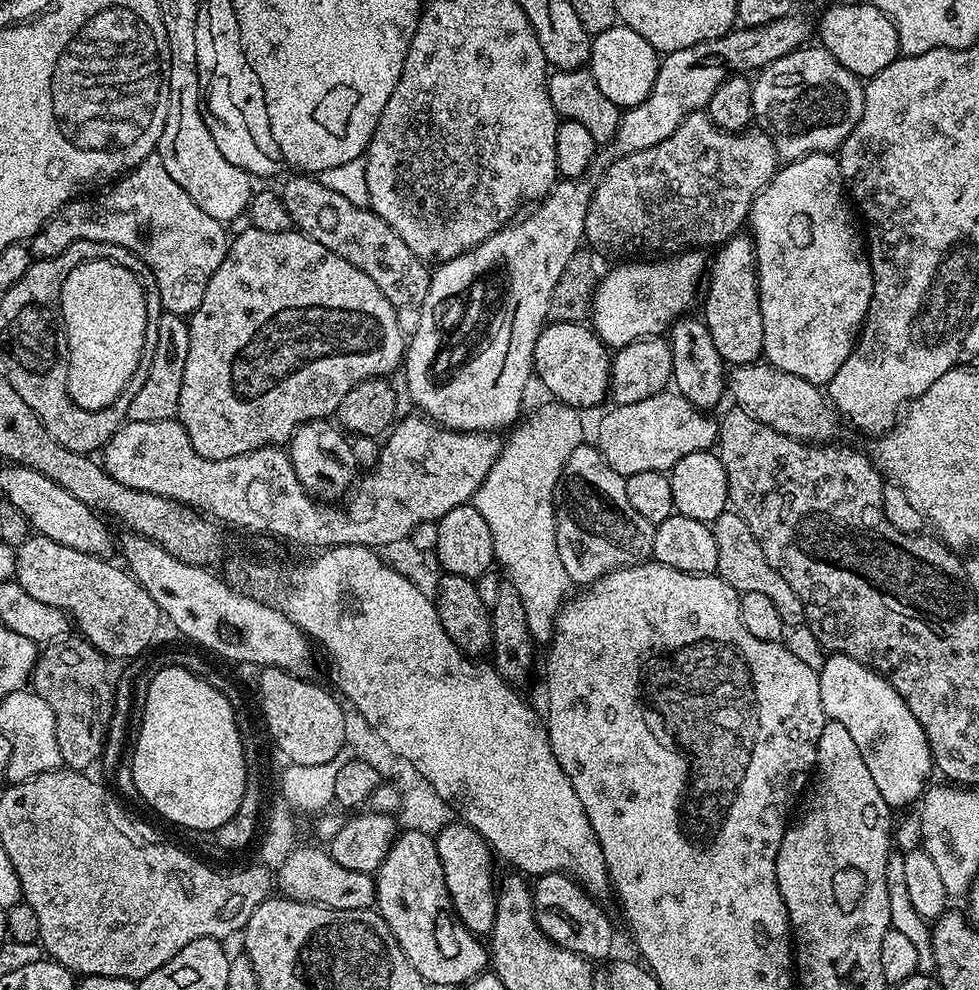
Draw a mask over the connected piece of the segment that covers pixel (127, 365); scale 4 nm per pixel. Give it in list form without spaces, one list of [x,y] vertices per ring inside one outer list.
[[[85,260],[66,276],[60,291],[60,312],[67,334],[68,370],[67,392],[71,400],[82,409],[104,409],[116,400],[122,387],[137,369],[141,354],[146,347],[148,308],[145,288],[132,272],[109,260]]]

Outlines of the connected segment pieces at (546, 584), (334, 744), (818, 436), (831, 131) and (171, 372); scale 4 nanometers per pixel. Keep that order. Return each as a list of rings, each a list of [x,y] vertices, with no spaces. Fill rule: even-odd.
[[[552,402],[545,412],[528,421],[525,419],[515,429],[517,432],[509,438],[508,444],[506,440],[501,447],[494,466],[474,497],[478,514],[482,514],[486,526],[490,526],[495,563],[508,571],[505,572],[507,579],[518,590],[526,610],[528,629],[536,642],[551,641],[560,605],[569,595],[570,581],[562,566],[562,558],[558,558],[554,497],[568,455],[586,440],[580,415],[570,404]]]
[[[261,668],[258,694],[260,708],[264,711],[264,724],[273,742],[289,756],[291,763],[321,766],[329,763],[344,747],[345,705],[322,685],[311,684],[303,675],[286,672],[282,668]]]
[[[772,364],[735,365],[727,377],[726,388],[739,407],[757,416],[766,426],[793,436],[795,440],[828,442],[836,432],[838,416],[827,395],[817,385],[806,382],[806,378],[786,374],[786,370],[778,370]]]
[[[805,46],[803,48],[795,48],[790,54],[786,54],[782,58],[778,58],[772,64],[759,69],[758,75],[752,80],[752,114],[755,123],[768,135],[774,142],[776,147],[776,155],[781,161],[791,162],[800,160],[803,156],[809,156],[815,152],[831,152],[835,153],[840,145],[850,134],[850,130],[854,130],[854,126],[858,122],[858,118],[862,118],[862,110],[864,109],[864,84],[850,70],[846,70],[846,66],[842,66],[842,62],[838,62],[838,58],[834,58],[823,46]]]
[[[161,311],[160,321],[156,324],[156,341],[151,345],[154,362],[150,362],[150,375],[146,386],[130,402],[128,420],[131,422],[162,422],[176,416],[178,394],[182,394],[182,374],[186,371],[186,354],[190,350],[190,330],[188,320],[173,312]]]

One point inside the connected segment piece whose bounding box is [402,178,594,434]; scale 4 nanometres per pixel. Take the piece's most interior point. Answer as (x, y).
(467, 366)

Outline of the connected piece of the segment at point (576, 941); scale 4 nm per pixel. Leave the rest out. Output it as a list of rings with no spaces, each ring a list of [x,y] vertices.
[[[545,872],[543,876],[535,877],[532,906],[536,925],[544,931],[544,935],[559,948],[570,950],[589,962],[604,962],[613,955],[612,920],[596,903],[571,876],[562,872]]]

